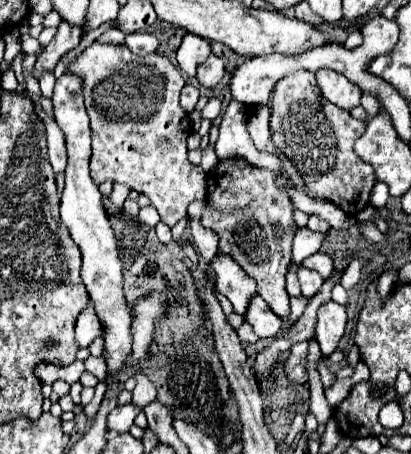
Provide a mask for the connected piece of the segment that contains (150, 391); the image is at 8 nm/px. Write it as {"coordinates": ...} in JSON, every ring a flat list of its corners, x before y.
{"coordinates":[[134,364,132,370,134,370,134,380,136,380,136,388,132,392,132,404,136,404,136,408,144,410,150,402,156,400,156,388,150,382,150,378,146,374,142,374,142,368,138,364]]}

